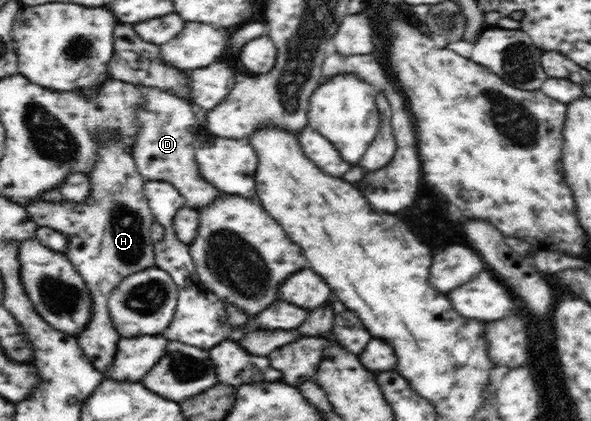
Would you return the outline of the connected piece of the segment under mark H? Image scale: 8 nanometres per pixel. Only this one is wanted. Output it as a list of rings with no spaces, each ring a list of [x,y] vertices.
[[[109,133],[102,142],[105,144],[96,150],[94,167],[87,174],[91,185],[91,192],[84,203],[69,202],[63,199],[61,202],[33,200],[24,206],[28,216],[39,227],[49,227],[65,235],[71,242],[70,250],[65,253],[76,272],[81,274],[85,285],[88,286],[93,301],[93,316],[88,326],[75,336],[78,344],[84,351],[88,360],[93,362],[95,368],[109,368],[117,350],[117,340],[120,340],[119,332],[113,328],[113,320],[109,315],[108,300],[112,290],[135,272],[154,267],[155,250],[154,241],[151,240],[151,225],[154,223],[151,207],[149,207],[145,193],[146,181],[137,170],[134,158],[125,151],[125,143],[115,139],[115,133]]]

